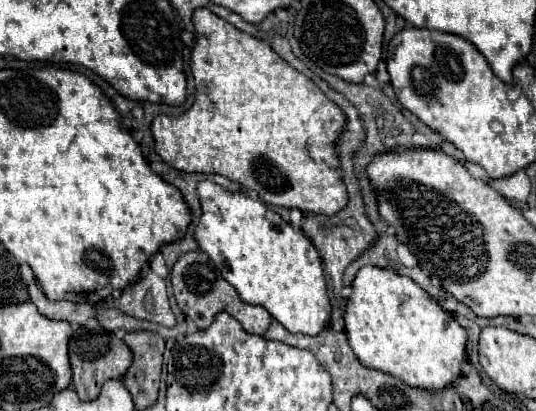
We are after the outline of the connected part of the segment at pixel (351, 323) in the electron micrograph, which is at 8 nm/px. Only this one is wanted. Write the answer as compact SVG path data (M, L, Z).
M362 266L358 270L352 282L352 294L344 310L344 330L348 336L348 344L358 356L360 364L364 364L366 368L388 372L406 382L408 386L440 390L460 376L460 364L466 360L464 328L452 318L450 312L442 310L438 302L430 294L426 294L418 284L388 268Z

